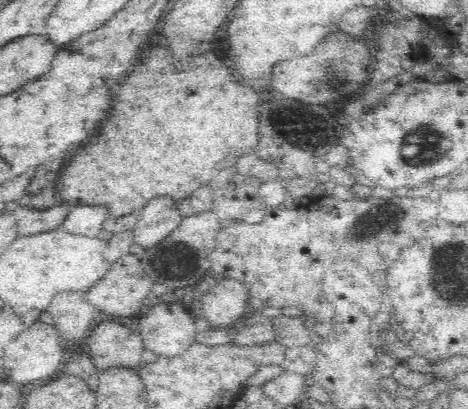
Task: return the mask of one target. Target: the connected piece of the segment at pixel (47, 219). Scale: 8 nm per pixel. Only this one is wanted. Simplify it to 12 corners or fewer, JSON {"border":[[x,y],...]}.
{"border":[[66,207],[16,209],[18,237],[52,231]]}

